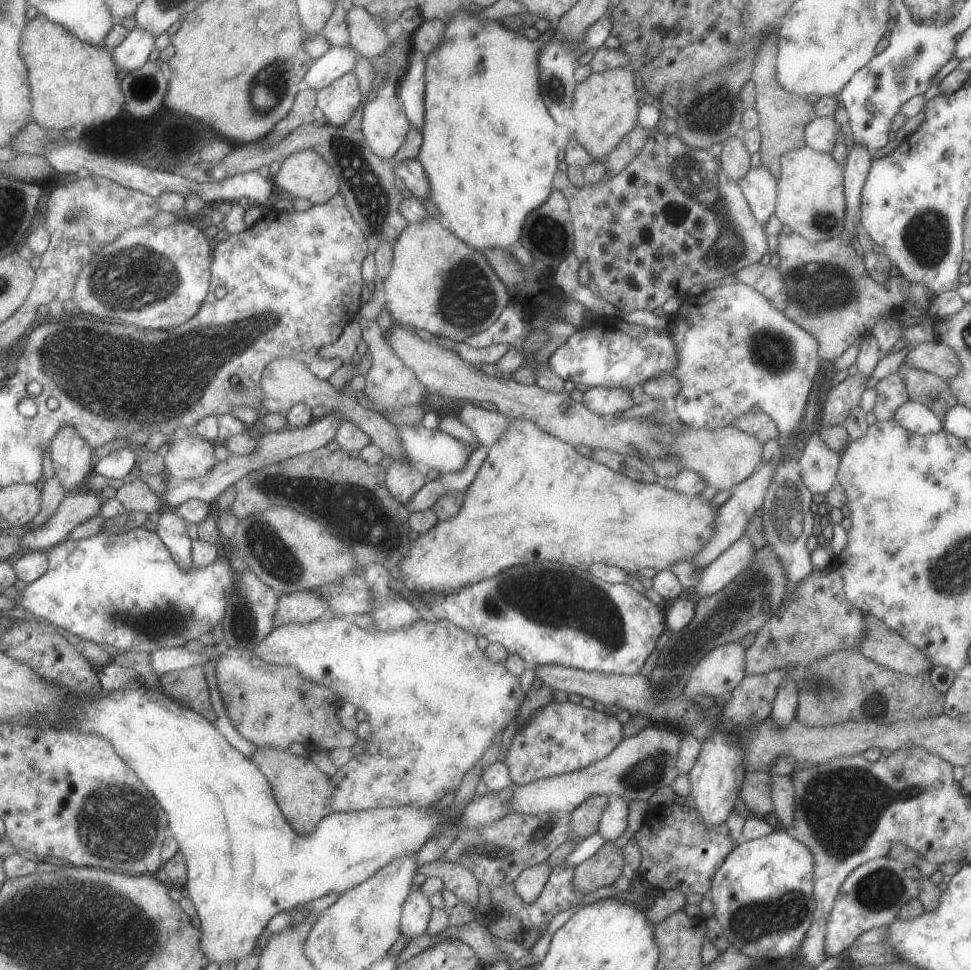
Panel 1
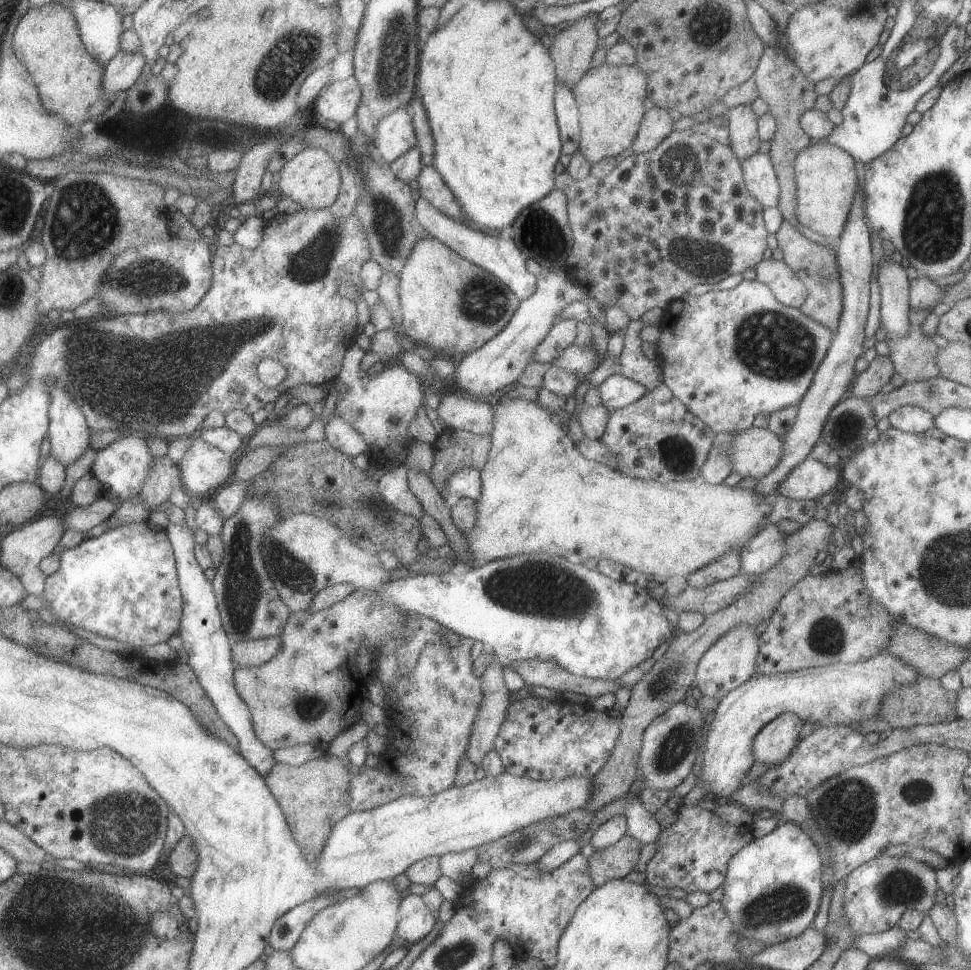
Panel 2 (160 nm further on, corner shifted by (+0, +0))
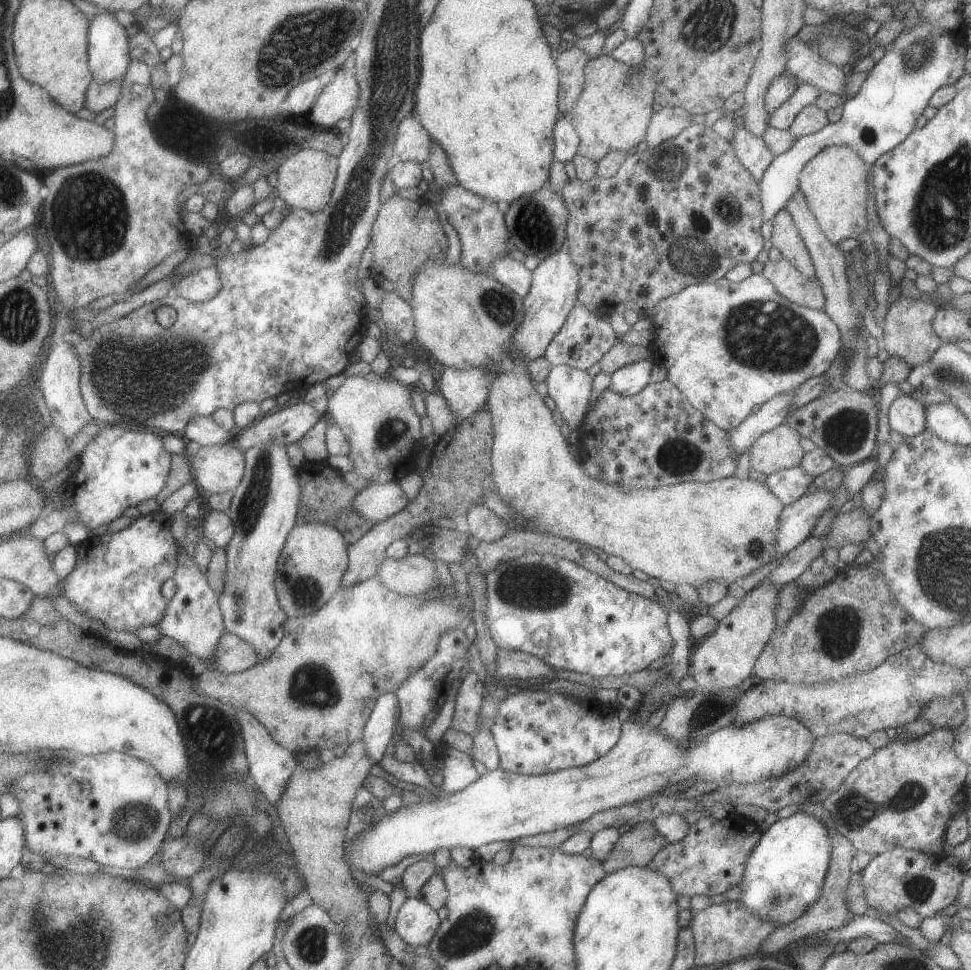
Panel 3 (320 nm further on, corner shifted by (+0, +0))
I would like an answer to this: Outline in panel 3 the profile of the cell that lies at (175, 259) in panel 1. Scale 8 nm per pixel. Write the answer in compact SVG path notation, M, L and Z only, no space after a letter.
M207 267L193 271L174 287L177 288L179 297L191 302L205 302L217 294L221 285L217 269Z

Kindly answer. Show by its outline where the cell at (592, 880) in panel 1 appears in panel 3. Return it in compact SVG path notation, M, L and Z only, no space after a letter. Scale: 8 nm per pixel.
M652 821L635 823L619 835L614 847L601 861L606 874L628 866L647 867L652 858L667 844L666 838L654 827Z

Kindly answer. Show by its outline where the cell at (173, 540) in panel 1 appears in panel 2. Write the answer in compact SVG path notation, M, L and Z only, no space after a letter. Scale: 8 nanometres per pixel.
M185 522L181 525L168 523L164 528L164 534L171 543L176 562L177 582L182 598L181 618L176 634L181 638L182 648L187 653L188 664L223 722L237 737L240 755L255 769L257 774L261 775L261 778L265 778L276 763L273 759L273 751L256 737L250 721L250 710L234 687L231 642L222 629L212 583L207 581L203 575L203 569L194 557L195 543L192 531L185 525Z

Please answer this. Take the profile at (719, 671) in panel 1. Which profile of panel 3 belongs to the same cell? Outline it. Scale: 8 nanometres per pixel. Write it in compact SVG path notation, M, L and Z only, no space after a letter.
M764 578L718 622L713 634L694 644L688 656L689 674L701 691L715 695L719 689L737 687L744 678L753 674L755 661L777 628L775 604L777 596L783 594L780 590L781 587Z

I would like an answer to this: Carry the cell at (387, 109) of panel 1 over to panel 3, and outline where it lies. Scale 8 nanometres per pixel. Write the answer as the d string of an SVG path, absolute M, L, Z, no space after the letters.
M417 117L402 118L394 134L395 161L413 161L424 166L430 153L430 138Z

